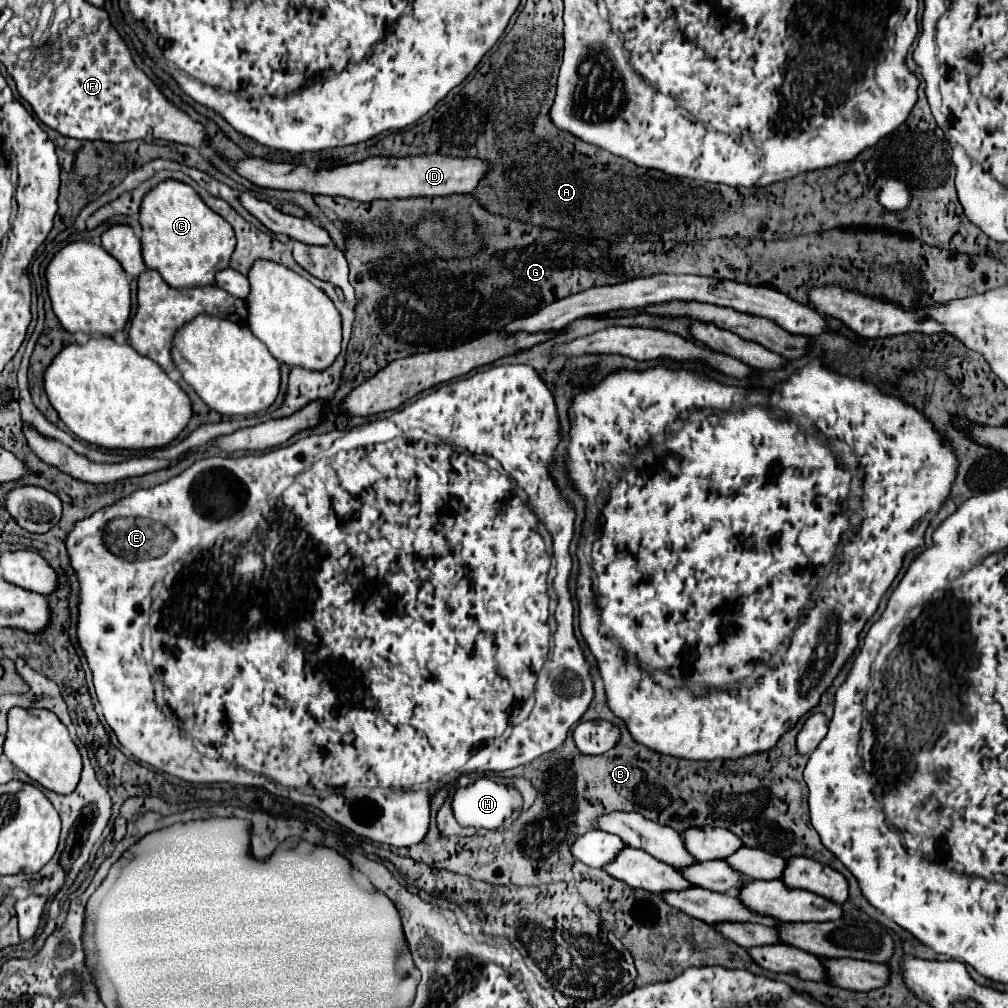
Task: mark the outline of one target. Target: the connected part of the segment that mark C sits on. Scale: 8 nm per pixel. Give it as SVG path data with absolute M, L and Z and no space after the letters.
M167 179L149 189L141 201L139 223L143 229L143 261L149 269L161 273L171 287L211 285L215 273L229 267L235 237L231 225L217 217L189 185Z

